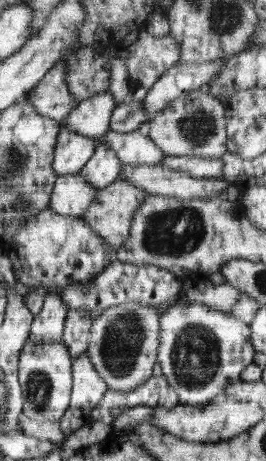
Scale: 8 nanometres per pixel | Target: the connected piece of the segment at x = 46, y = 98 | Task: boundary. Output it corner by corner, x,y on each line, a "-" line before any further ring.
64,63
56,64
27,97
27,102
34,107
38,115
57,120
59,123
66,119
71,109
78,104
68,92
65,70

